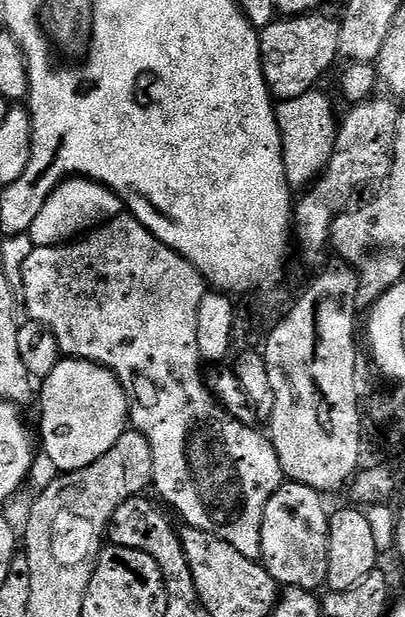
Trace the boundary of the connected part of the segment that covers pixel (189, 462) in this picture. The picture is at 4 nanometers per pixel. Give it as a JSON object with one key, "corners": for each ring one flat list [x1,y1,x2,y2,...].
{"corners":[[121,213,116,216,116,218,110,220,108,223,101,223,99,227,87,232,83,237,77,238,75,241,69,241,66,243,59,244,54,247,32,247,29,250,29,255,24,259,24,287,22,283,22,307,26,312,27,318,31,322,39,323,41,325,47,325,49,330,52,330,56,334,56,340,60,345,60,350,65,356,74,359,89,359,91,363,98,363,101,367,107,367,108,370,115,373,117,379,120,380,121,385,124,386,124,390,128,392,130,396,130,423,137,432,142,434,142,438,150,445,150,449,154,453,154,473,152,474,152,481,154,484,154,491,157,491,166,502,170,503,183,517,184,523,190,527,197,527,203,531,210,532,211,535,217,535,219,539,224,539,227,541,231,547,238,549,238,553,242,553,242,557,247,559,259,560,263,556,262,551,262,517,266,513,266,505,268,504,268,499,271,495,282,486,282,480,285,478,284,470,280,467,280,462,276,456,276,450,272,448,269,436,267,434,259,435,255,431,256,427,249,425,247,423,239,422,238,420,232,418,231,413,224,410,220,403,217,402,215,396,212,394,212,390,206,382,205,372,201,369,202,358,199,351,198,345,198,313,199,305,202,303,202,299,206,292,206,280,203,275,200,274,198,268,195,267,193,263,190,262,186,257,182,257,174,249,170,249,158,237,150,230,146,229,146,225,142,225,136,220,135,215,131,213]]}

